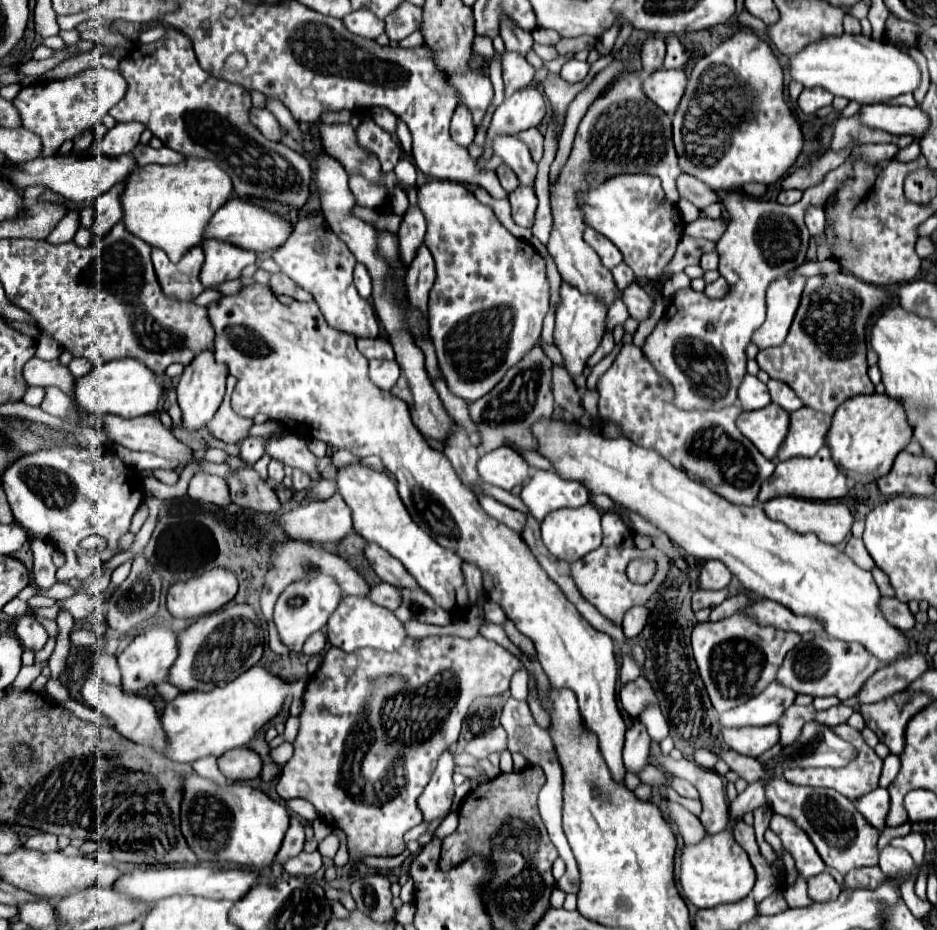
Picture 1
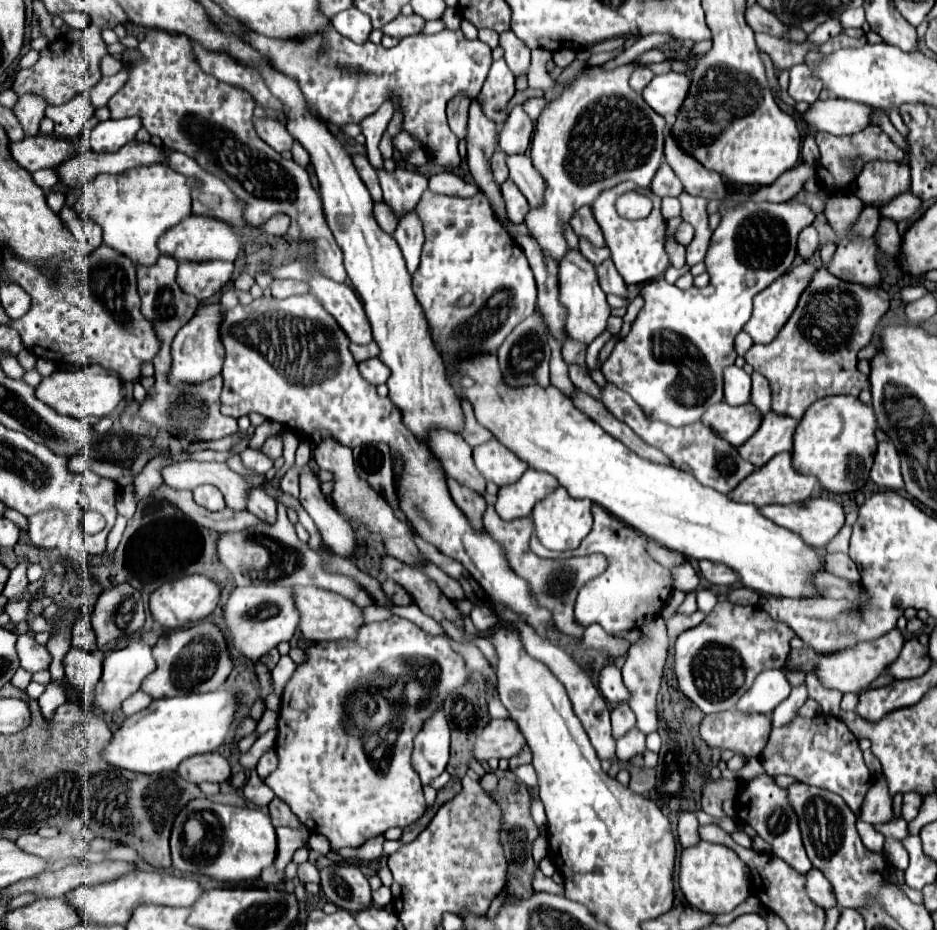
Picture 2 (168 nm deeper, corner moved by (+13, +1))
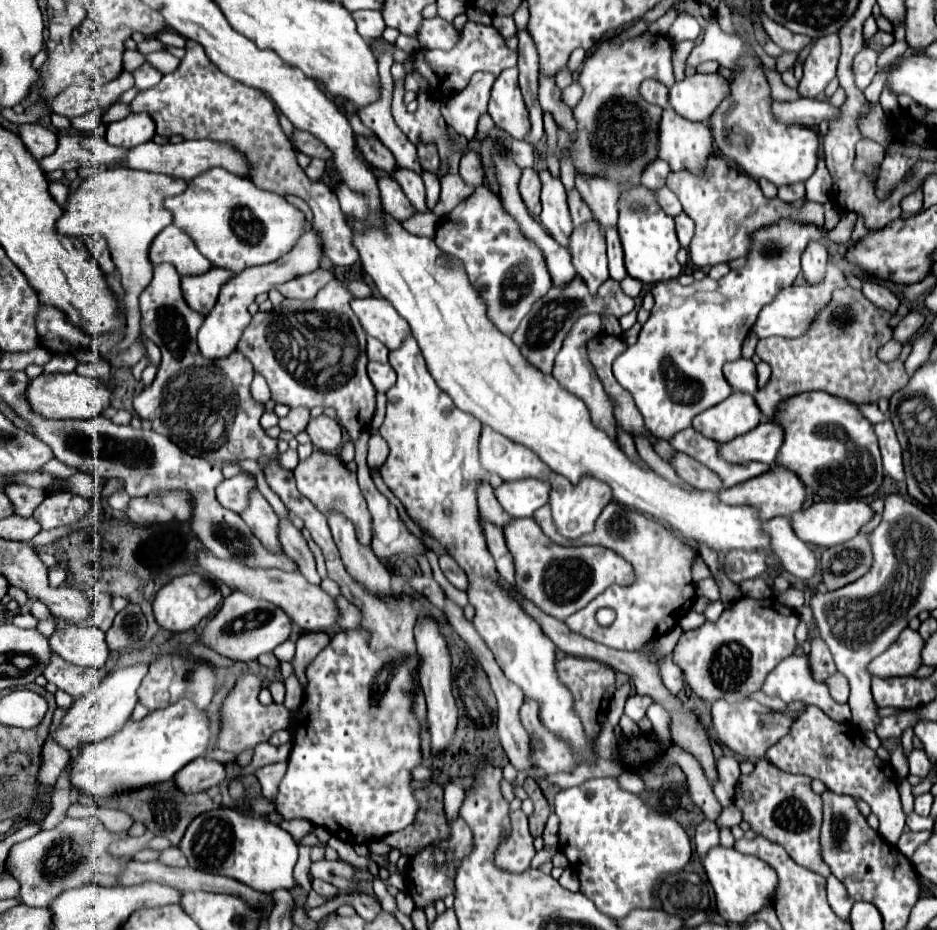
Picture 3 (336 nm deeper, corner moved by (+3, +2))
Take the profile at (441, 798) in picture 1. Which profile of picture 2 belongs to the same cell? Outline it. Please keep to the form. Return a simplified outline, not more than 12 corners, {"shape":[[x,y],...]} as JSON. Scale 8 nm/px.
{"shape":[[442,711],[414,739],[412,765],[422,783],[438,777],[450,757]]}

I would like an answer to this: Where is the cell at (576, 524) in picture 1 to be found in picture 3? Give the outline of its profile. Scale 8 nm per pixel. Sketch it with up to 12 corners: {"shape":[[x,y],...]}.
{"shape":[[552,476],[556,530],[580,538],[612,500],[608,484],[590,476],[570,484]]}

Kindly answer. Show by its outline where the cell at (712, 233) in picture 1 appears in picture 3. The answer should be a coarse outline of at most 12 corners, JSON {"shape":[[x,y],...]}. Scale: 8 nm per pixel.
{"shape":[[686,214],[676,220],[678,240],[682,248],[690,246],[694,222]]}

